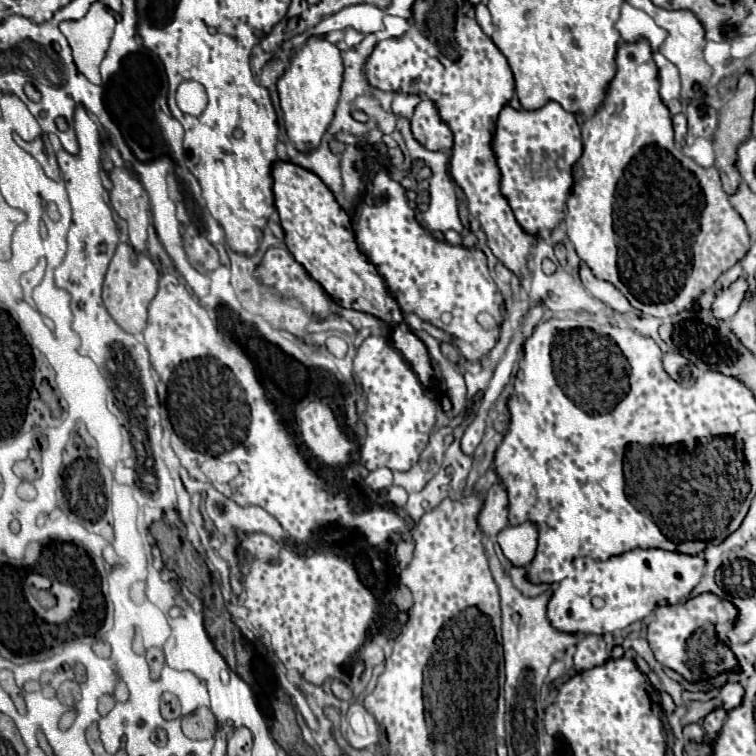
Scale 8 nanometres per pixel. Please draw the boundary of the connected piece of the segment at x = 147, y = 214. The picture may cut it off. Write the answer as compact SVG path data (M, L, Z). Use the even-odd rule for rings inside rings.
M115 168L109 174L113 182L111 206L113 210L127 222L129 228L129 244L135 252L147 252L147 228L151 224L151 204L149 196L139 184L137 176L129 170Z

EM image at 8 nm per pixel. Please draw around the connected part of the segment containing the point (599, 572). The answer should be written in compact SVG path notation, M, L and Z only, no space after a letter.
M629 550L607 560L575 558L573 572L553 584L553 596L547 604L547 618L557 632L587 636L613 634L633 622L651 616L659 606L673 606L685 600L703 576L705 562L699 556L687 556L669 550Z

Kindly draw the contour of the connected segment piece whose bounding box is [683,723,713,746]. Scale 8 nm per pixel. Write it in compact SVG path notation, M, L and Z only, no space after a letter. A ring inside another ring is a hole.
M697 723L686 725L683 728L683 735L690 741L694 741L697 743L707 742L709 745L713 745L713 740L706 738L701 725Z

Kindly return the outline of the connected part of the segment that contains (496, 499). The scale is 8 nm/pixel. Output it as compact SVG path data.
M501 482L493 484L487 490L485 504L483 504L483 508L479 512L479 518L477 518L483 534L497 536L497 532L501 532L501 528L505 528L509 524L507 506L509 506L509 498L507 498L505 486Z

